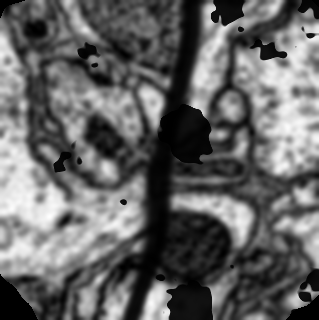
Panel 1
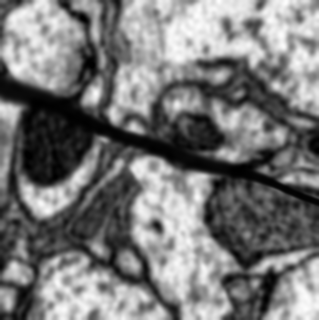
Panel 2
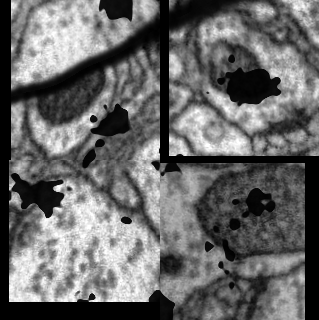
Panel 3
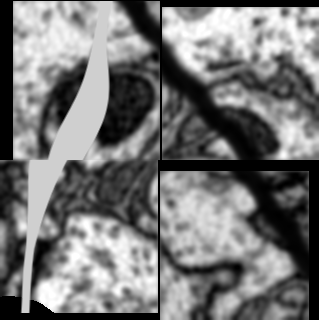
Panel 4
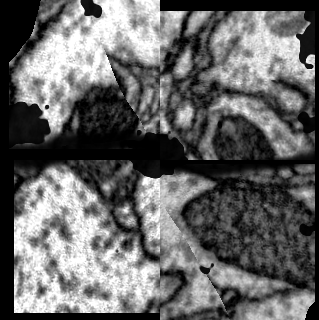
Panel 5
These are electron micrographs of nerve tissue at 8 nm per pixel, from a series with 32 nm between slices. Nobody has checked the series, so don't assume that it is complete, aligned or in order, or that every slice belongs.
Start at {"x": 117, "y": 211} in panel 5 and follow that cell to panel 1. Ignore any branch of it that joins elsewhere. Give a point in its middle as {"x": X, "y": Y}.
{"x": 230, "y": 108}

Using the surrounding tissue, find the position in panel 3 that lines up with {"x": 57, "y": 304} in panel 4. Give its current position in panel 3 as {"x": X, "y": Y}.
{"x": 28, "y": 272}

